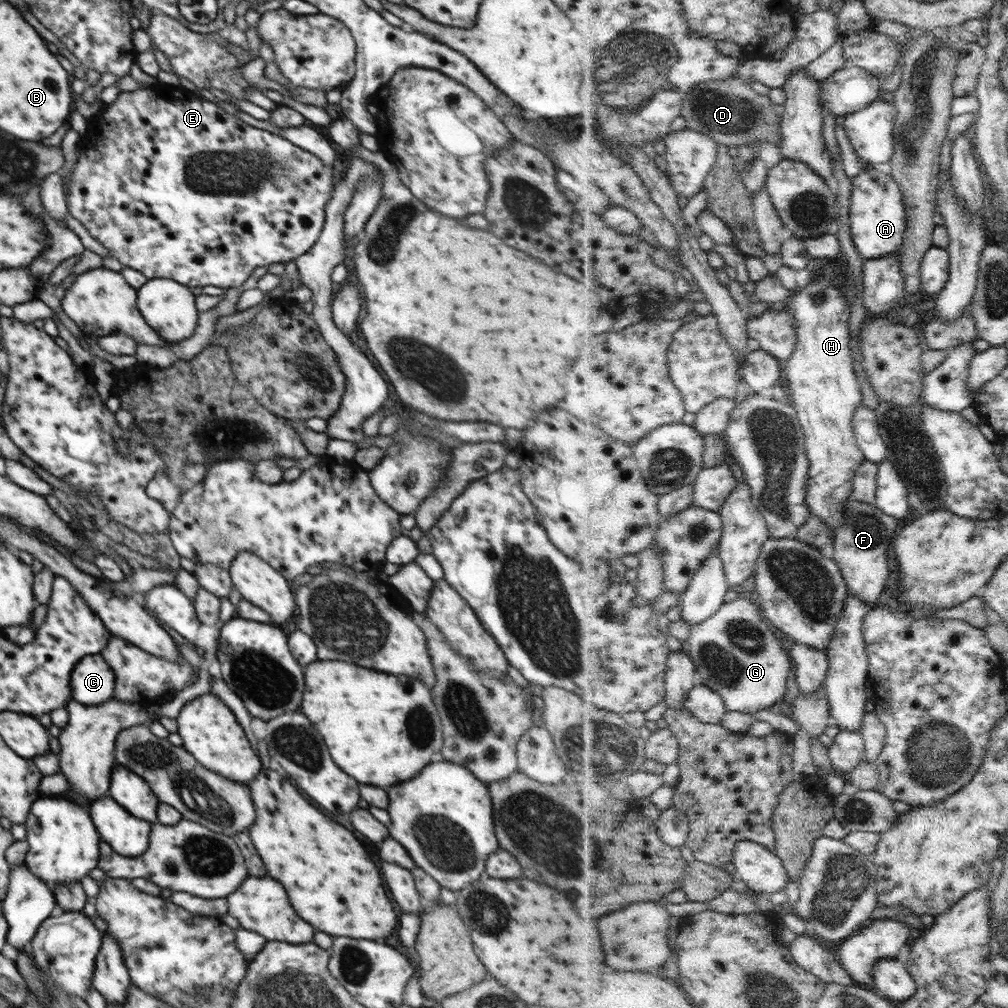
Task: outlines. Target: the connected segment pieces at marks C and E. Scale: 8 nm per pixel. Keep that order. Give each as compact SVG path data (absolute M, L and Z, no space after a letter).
M86 656L72 671L70 686L76 702L102 704L115 696L115 674L102 656Z
M137 89L121 91L112 104L106 104L95 116L86 120L88 133L82 136L79 160L69 178L62 177L62 188L68 188L69 213L79 220L95 238L124 266L142 273L147 279L170 279L190 288L218 286L238 288L258 266L268 267L276 263L288 263L308 252L318 240L325 223L326 203L331 199L334 187L334 170L315 154L302 150L283 136L250 126L234 115L227 114L216 104L204 98L194 98L188 91L184 98L176 100L168 94L156 94L154 90Z

